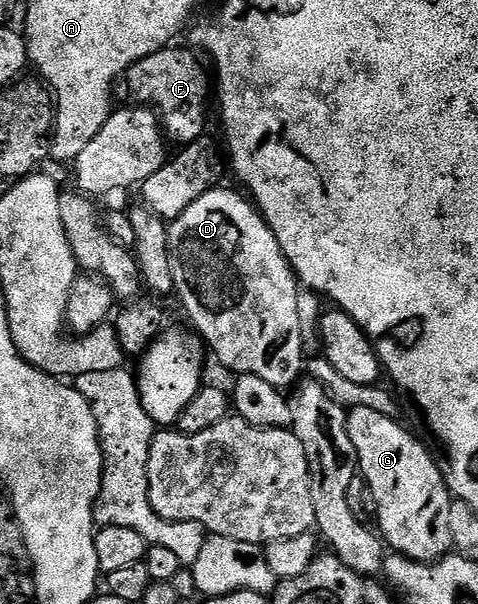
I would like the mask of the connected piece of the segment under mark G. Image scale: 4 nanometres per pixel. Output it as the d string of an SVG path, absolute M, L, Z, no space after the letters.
M359 406L347 415L349 440L353 440L357 470L377 500L375 514L379 519L378 533L394 553L403 554L414 562L437 562L452 553L453 532L449 532L449 508L453 501L451 489L447 487L444 471L435 463L435 458L402 426L387 414L371 406Z

